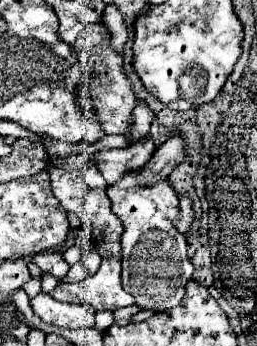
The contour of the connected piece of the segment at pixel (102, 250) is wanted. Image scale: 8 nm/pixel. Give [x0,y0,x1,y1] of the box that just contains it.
[47,154,133,310]

